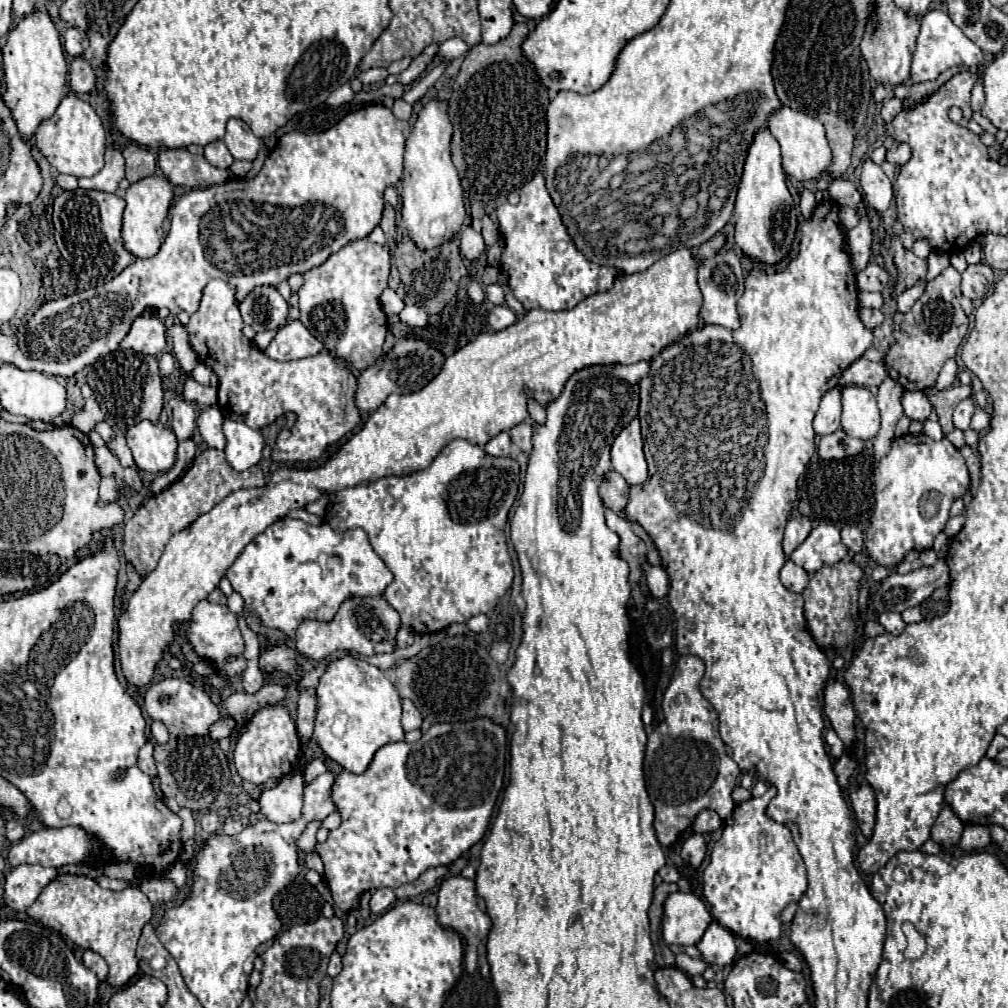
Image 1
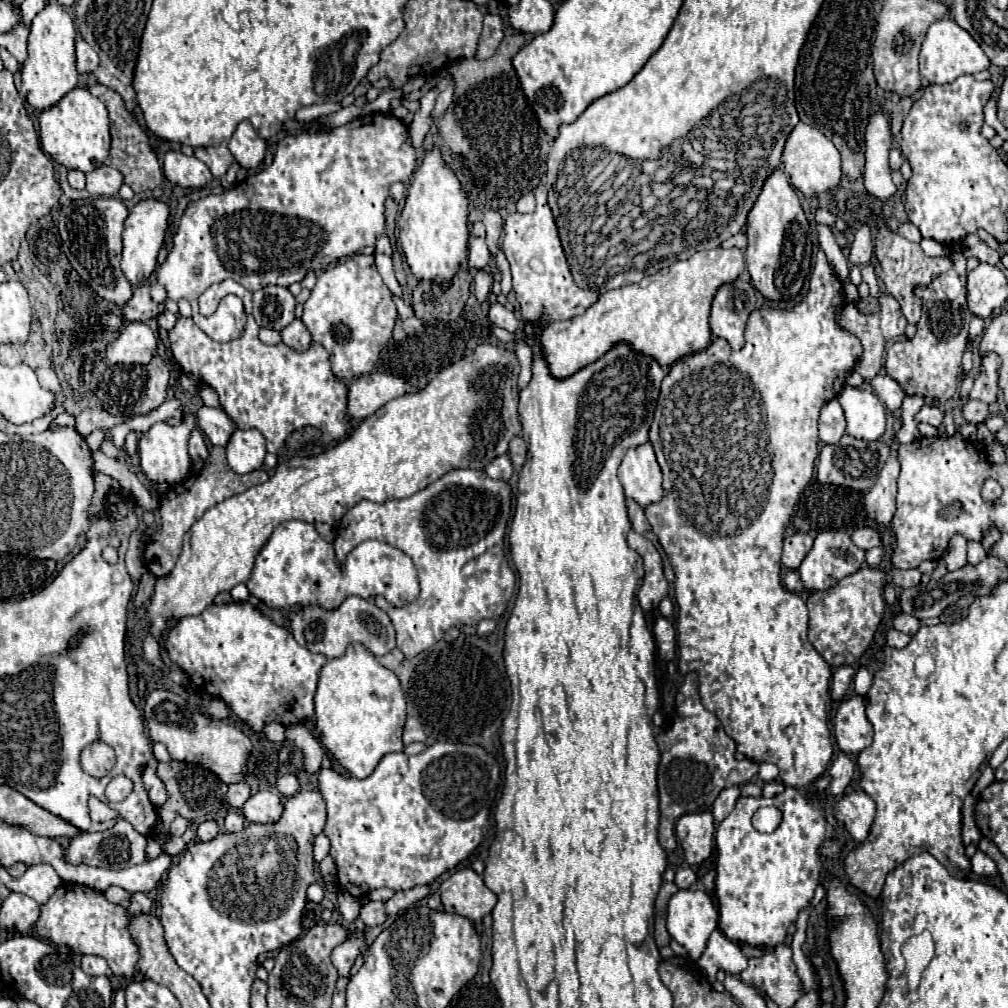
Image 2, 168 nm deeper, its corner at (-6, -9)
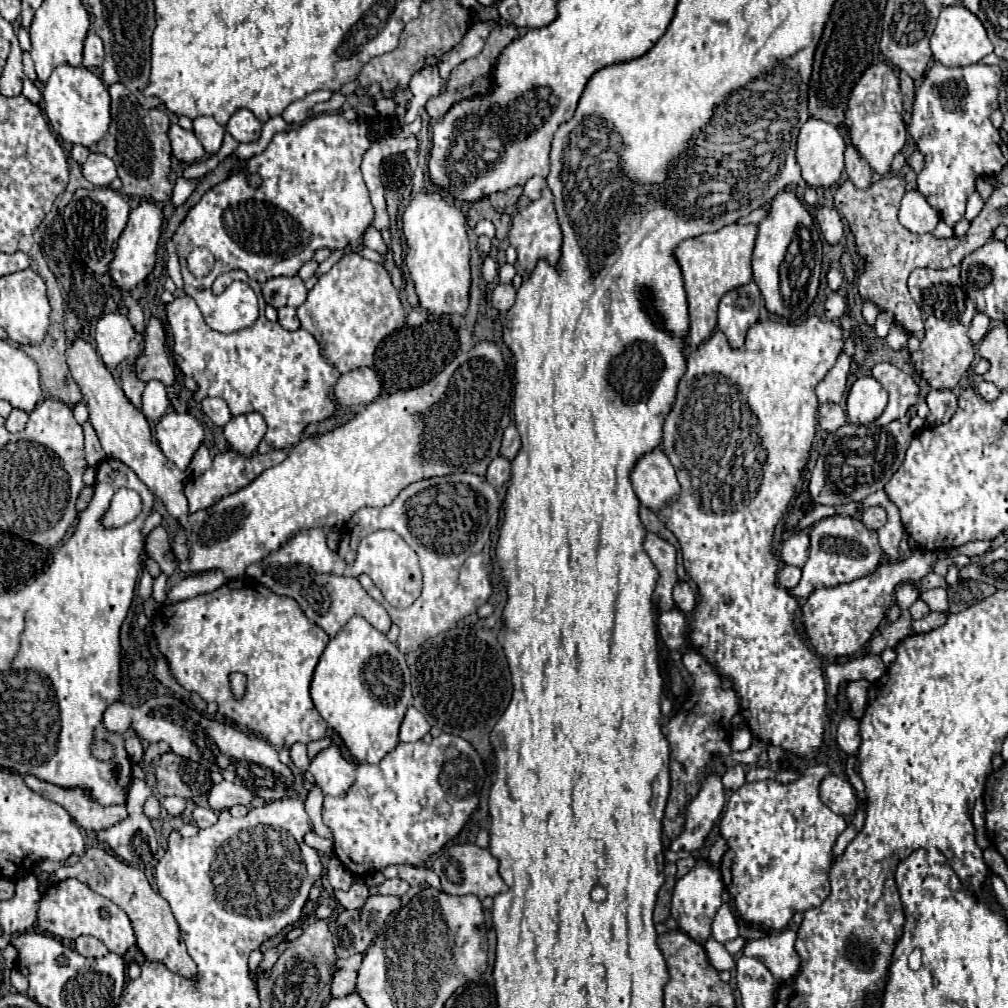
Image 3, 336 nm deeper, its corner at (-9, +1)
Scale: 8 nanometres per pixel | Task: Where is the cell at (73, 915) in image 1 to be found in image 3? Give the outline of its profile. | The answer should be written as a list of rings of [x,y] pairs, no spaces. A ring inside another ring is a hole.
[[[68,878],[48,886],[38,908],[38,926],[64,940],[74,940],[78,936],[90,934],[104,942],[106,948],[116,954],[124,954],[132,944],[136,944],[136,936],[126,912],[112,900],[96,894],[86,884],[78,882],[76,878]]]

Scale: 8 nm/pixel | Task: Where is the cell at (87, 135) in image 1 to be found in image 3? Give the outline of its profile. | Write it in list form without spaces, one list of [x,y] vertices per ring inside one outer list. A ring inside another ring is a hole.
[[[70,64],[58,66],[44,84],[42,102],[52,130],[70,144],[90,146],[94,142],[100,142],[102,134],[106,134],[108,130],[110,124],[108,86],[100,80],[100,76],[96,76],[84,66],[70,66]]]

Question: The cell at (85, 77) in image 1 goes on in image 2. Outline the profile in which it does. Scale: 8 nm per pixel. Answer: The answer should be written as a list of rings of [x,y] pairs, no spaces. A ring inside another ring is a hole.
[[[99,82],[87,84],[87,90],[93,96],[97,96],[105,104],[105,108],[109,112],[109,120],[111,120],[111,152],[109,152],[107,164],[113,166],[113,168],[117,168],[125,176],[125,184],[135,194],[141,194],[141,192],[147,192],[147,190],[153,190],[155,186],[159,186],[163,182],[163,170],[161,170],[161,166],[157,162],[157,156],[151,150],[151,144],[149,144],[147,134],[133,120],[133,116],[125,108],[123,98],[115,90],[111,90],[111,88],[107,88],[107,86],[99,84]]]

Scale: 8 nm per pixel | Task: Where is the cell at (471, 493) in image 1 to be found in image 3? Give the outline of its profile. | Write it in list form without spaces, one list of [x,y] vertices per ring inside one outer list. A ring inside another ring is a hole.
[[[460,472],[414,482],[404,488],[390,506],[362,508],[346,524],[346,532],[338,546],[338,554],[344,560],[354,560],[358,542],[376,530],[394,530],[418,554],[424,586],[420,598],[410,608],[394,608],[386,604],[382,592],[366,574],[358,578],[362,588],[380,602],[388,610],[392,622],[398,624],[398,648],[404,654],[418,650],[428,638],[452,630],[462,618],[476,612],[492,596],[490,548],[493,545],[488,540],[496,532],[498,510],[500,502],[496,488],[490,486],[484,476]]]

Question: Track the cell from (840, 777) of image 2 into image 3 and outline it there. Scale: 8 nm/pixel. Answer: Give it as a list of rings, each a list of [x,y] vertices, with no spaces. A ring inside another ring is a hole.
[[[812,766],[810,778],[808,768],[788,784],[776,780],[746,782],[738,788],[720,818],[720,834],[728,840],[728,852],[722,858],[720,872],[722,880],[728,886],[730,896],[734,898],[734,912],[750,924],[758,924],[766,930],[784,930],[796,912],[806,912],[808,908],[820,906],[830,894],[828,872],[832,866],[832,850],[836,838],[844,832],[846,820],[840,814],[834,814],[818,796],[820,780],[830,774],[828,766]],[[796,810],[802,812],[802,818],[796,818]]]

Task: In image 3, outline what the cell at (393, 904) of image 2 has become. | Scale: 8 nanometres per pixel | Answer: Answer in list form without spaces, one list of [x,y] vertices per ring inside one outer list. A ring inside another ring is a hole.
[[[392,878],[392,880],[384,880],[380,886],[376,886],[378,894],[394,894],[394,896],[404,896],[408,890],[408,882],[400,880],[400,878]]]

